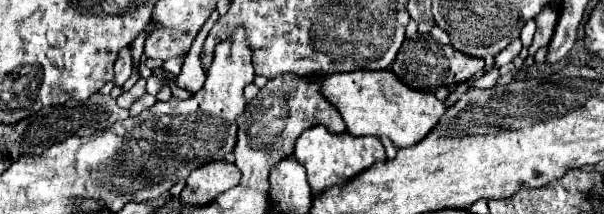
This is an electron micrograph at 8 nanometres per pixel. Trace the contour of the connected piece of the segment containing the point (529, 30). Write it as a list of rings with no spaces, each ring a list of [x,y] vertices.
[[[530,19],[522,28],[520,33],[520,39],[524,47],[529,47],[533,41],[533,37],[536,31],[535,19]]]

